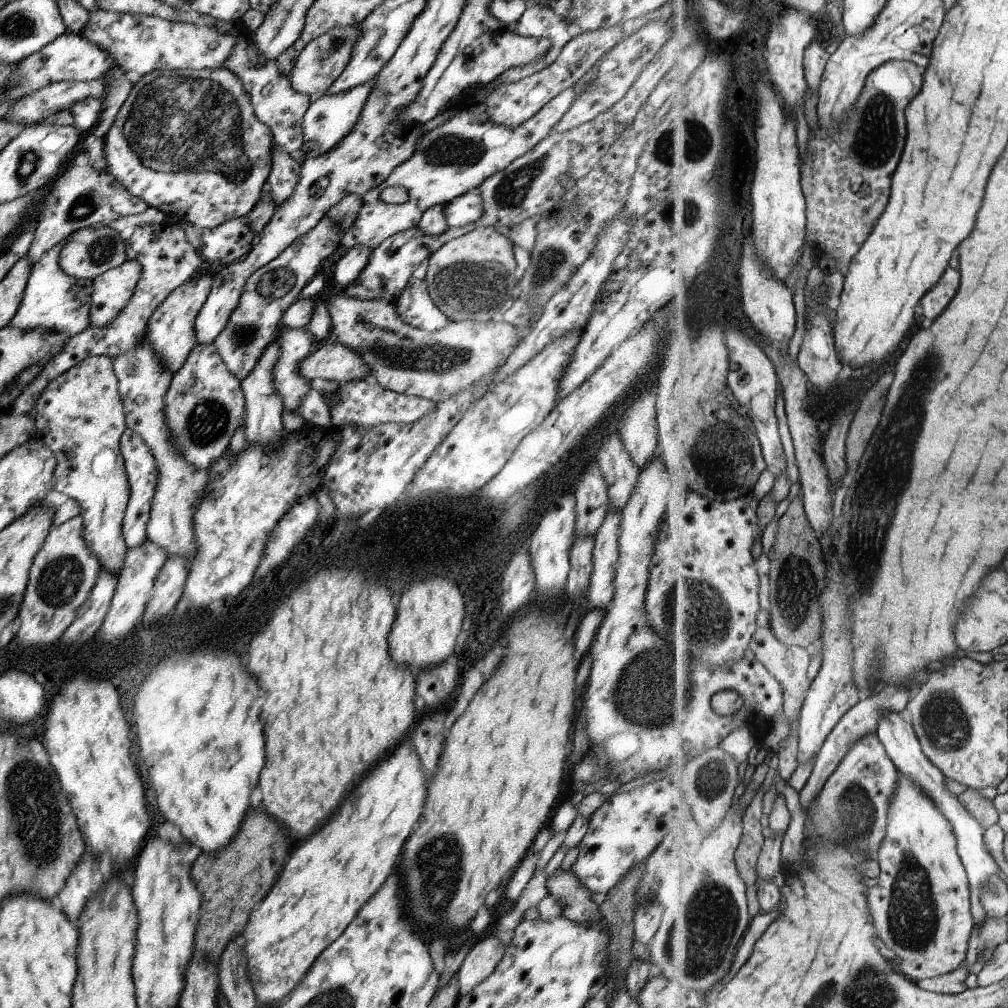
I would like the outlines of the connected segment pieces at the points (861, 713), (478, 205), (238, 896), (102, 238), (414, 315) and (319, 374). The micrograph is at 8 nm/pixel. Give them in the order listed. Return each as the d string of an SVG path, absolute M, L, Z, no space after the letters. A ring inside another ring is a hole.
M885 686L879 694L862 698L851 710L837 723L829 738L825 741L822 749L818 752L815 767L809 780L800 791L800 801L802 807L807 810L810 804L815 801L824 789L826 782L833 776L843 757L851 750L851 747L864 736L871 733L877 733L880 720L884 714L890 710L903 710L909 704L909 690L899 688L899 686Z
M476 190L457 196L442 208L445 223L449 228L461 228L473 224L483 214L483 200Z
M247 810L232 839L218 851L199 852L192 862L190 877L201 895L200 923L194 936L193 955L205 954L205 960L217 960L223 946L244 929L253 904L269 892L282 870L289 850L289 840L281 826L265 812ZM287 842L287 844L285 844ZM203 918L209 930L203 932ZM221 920L221 922L219 922Z
M85 227L76 230L67 238L68 240L59 253L58 263L65 274L77 280L92 281L96 276L123 264L125 261L125 244L127 241L109 227L99 227L98 229Z
M411 276L392 301L396 306L396 315L410 327L433 332L449 322L433 304L424 279Z
M337 342L315 344L310 354L302 358L296 371L306 380L321 378L337 385L355 379L370 379L370 371L358 353Z

